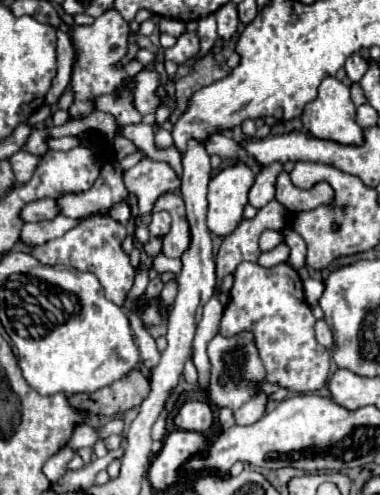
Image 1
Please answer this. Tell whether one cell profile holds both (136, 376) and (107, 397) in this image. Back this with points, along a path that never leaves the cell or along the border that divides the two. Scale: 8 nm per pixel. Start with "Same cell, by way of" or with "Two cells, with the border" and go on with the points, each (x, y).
Same cell, by way of (114, 404)

